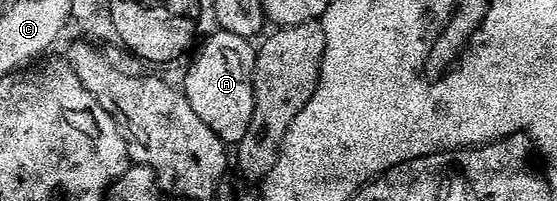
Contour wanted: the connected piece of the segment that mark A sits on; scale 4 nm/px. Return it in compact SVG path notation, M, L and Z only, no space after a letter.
M215 30L213 35L205 36L204 42L197 48L198 56L190 63L190 68L186 71L186 87L184 94L188 105L192 105L196 117L216 133L223 143L227 145L237 145L248 133L248 121L252 121L252 109L254 108L254 57L255 48L251 40L244 36L237 36L221 30Z

